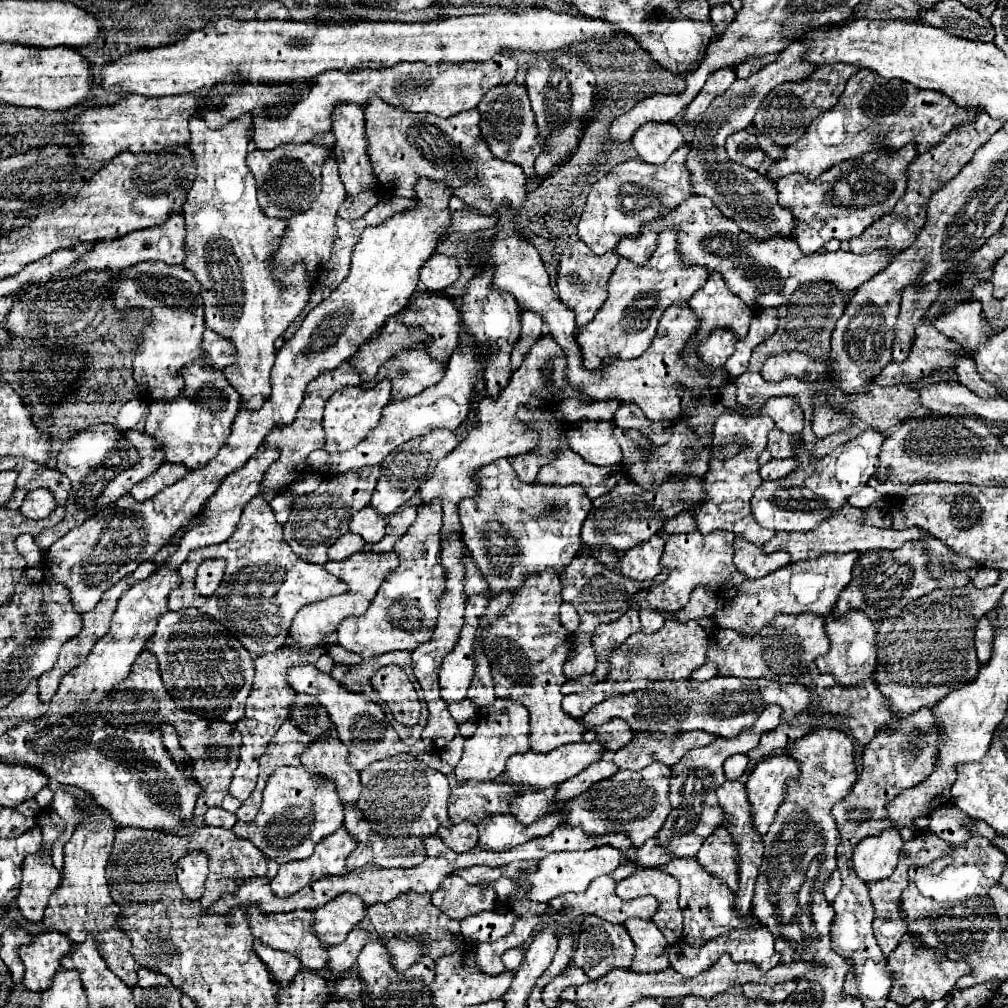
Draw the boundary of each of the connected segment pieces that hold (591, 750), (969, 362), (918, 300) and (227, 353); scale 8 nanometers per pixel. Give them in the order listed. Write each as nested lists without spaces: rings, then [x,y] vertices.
[[[574,742],[574,744],[564,744],[548,754],[536,754],[536,752],[526,752],[526,754],[514,754],[508,764],[506,764],[506,778],[512,780],[512,786],[516,788],[550,788],[566,782],[574,774],[580,774],[586,770],[592,762],[598,762],[602,758],[602,742]]]
[[[958,356],[956,358],[956,374],[958,374],[958,382],[968,386],[978,396],[982,396],[982,398],[1000,396],[1000,392],[994,384],[988,384],[986,380],[982,380],[982,376],[978,374],[974,360],[970,356]]]
[[[932,282],[924,288],[906,288],[902,298],[900,316],[896,322],[896,340],[894,340],[894,362],[904,362],[906,354],[910,354],[910,346],[914,342],[914,330],[922,322],[922,316],[928,314],[930,306],[936,302],[940,294],[940,284]]]
[[[208,328],[202,334],[202,350],[206,350],[210,364],[220,368],[220,370],[226,368],[228,364],[232,364],[234,358],[236,358],[236,350],[234,350],[232,342],[226,340],[226,338],[220,338],[218,334],[214,334]]]

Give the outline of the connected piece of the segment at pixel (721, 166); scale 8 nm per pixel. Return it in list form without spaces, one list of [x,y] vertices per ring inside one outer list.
[[[792,42],[784,52],[778,54],[776,62],[766,64],[746,80],[736,80],[724,94],[714,98],[714,102],[708,106],[702,118],[698,118],[698,124],[694,128],[694,140],[690,142],[690,154],[686,158],[692,194],[708,196],[722,210],[722,214],[726,214],[726,218],[734,218],[740,230],[748,232],[752,238],[758,238],[758,242],[764,242],[766,238],[792,236],[794,214],[792,210],[786,210],[778,204],[778,192],[772,180],[758,176],[758,172],[746,166],[728,166],[730,160],[726,158],[724,144],[730,134],[752,124],[752,118],[766,94],[770,94],[784,82],[804,82],[812,76],[814,70],[816,66],[810,66],[810,62],[806,62],[806,46],[802,46],[800,42]]]

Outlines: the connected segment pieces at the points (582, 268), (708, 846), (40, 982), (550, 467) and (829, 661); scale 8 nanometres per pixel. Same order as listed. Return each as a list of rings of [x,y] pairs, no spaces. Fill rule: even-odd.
[[[582,240],[574,242],[572,246],[568,246],[558,262],[558,278],[556,278],[556,286],[558,292],[556,296],[570,308],[576,312],[576,324],[578,326],[586,326],[588,322],[592,322],[592,318],[596,316],[596,312],[600,310],[600,306],[604,304],[604,300],[608,298],[608,278],[614,272],[614,266],[618,266],[618,252],[606,252],[602,256],[592,254],[586,244]]]
[[[718,826],[700,848],[700,864],[708,874],[722,878],[732,892],[738,890],[736,846],[724,826]]]
[[[60,932],[34,934],[32,944],[20,948],[20,958],[26,966],[22,984],[26,990],[42,992],[50,988],[54,974],[60,970],[62,958],[70,956],[72,944]]]
[[[566,448],[554,458],[554,462],[542,466],[538,480],[546,484],[560,484],[560,486],[580,484],[590,498],[598,498],[610,492],[622,476],[624,472],[620,468],[612,468],[612,466],[602,468],[602,466],[586,464],[578,454]]]
[[[852,610],[850,614],[844,614],[844,618],[836,618],[832,614],[824,616],[824,628],[826,636],[830,638],[830,650],[822,658],[816,660],[816,666],[822,674],[832,674],[838,684],[844,688],[858,684],[864,678],[872,678],[876,670],[876,632],[874,622],[862,612]]]

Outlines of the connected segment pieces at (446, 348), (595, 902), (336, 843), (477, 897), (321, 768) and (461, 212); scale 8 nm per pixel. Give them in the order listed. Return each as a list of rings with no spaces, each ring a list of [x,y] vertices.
[[[416,292],[416,296],[412,296],[410,304],[400,310],[398,314],[394,314],[394,318],[398,322],[402,322],[404,326],[410,328],[418,328],[424,334],[428,334],[432,340],[426,342],[426,352],[430,354],[430,358],[434,358],[436,362],[448,362],[452,352],[458,348],[458,336],[460,336],[460,314],[454,306],[454,302],[446,296],[446,294],[438,294],[438,292]]]
[[[600,876],[586,888],[586,892],[582,892],[582,894],[562,894],[562,896],[553,898],[549,902],[549,906],[551,906],[553,912],[563,913],[571,918],[594,914],[600,916],[602,920],[608,920],[608,922],[614,922],[614,924],[624,924],[632,916],[652,918],[656,908],[658,908],[658,902],[656,902],[654,896],[640,896],[640,898],[634,898],[634,900],[622,900],[614,894],[614,880],[610,876]]]
[[[338,828],[334,834],[330,834],[330,836],[326,836],[324,840],[318,842],[318,846],[314,848],[314,854],[310,858],[300,860],[300,862],[282,864],[280,872],[272,880],[272,892],[276,896],[280,896],[280,898],[288,898],[290,894],[296,894],[304,886],[308,886],[310,882],[316,882],[318,878],[328,878],[328,876],[334,876],[334,874],[344,874],[344,862],[346,862],[348,854],[354,850],[354,846],[356,846],[356,840],[344,828]]]
[[[450,874],[442,886],[432,894],[434,904],[452,920],[464,920],[466,916],[482,910],[494,910],[496,892],[490,886],[468,886],[460,876]]]
[[[334,738],[310,744],[306,752],[300,756],[304,768],[310,774],[318,776],[320,780],[334,782],[340,802],[344,806],[352,806],[356,804],[360,794],[360,776],[358,770],[354,770],[346,758],[348,748]]]
[[[454,196],[450,200],[450,212],[452,212],[452,224],[448,228],[450,232],[476,232],[476,230],[492,228],[498,222],[496,214],[494,216],[486,216],[486,214],[474,212],[458,196]]]

